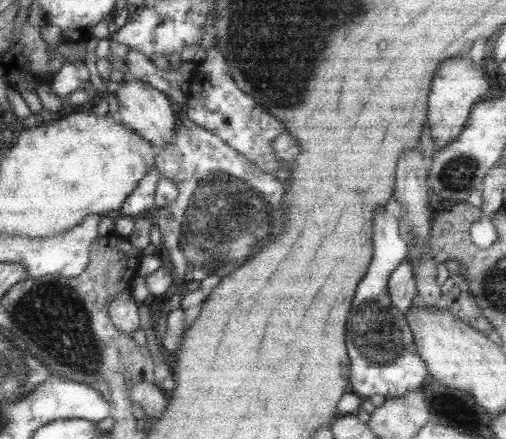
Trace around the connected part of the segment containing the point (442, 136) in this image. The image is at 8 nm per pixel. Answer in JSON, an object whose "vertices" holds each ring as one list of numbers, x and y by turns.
{"vertices":[[465,55,461,58,449,58,443,64,439,64,437,72,433,74,431,90,427,94,426,123,429,136,435,144,435,148,447,146,453,142,461,132,471,107,483,100,483,94,489,88,488,76,483,69,475,69]]}

